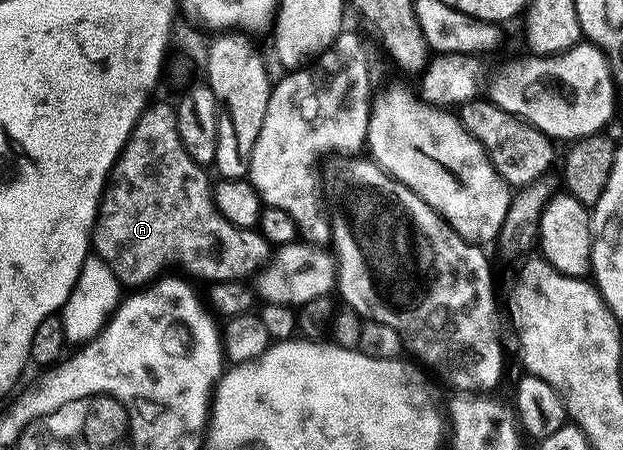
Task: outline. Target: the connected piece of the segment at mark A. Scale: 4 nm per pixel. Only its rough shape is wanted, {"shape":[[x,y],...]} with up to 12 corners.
{"shape":[[171,101],[145,106],[90,246],[124,288],[168,261],[251,279],[273,247],[218,212]]}

